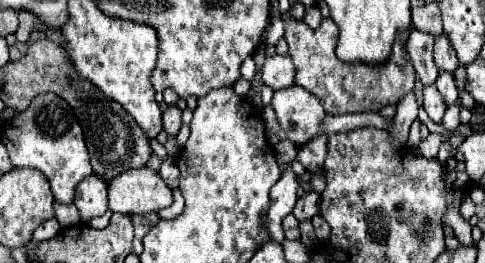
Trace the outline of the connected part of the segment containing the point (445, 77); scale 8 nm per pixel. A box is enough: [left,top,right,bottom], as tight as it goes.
[436,71,458,105]

